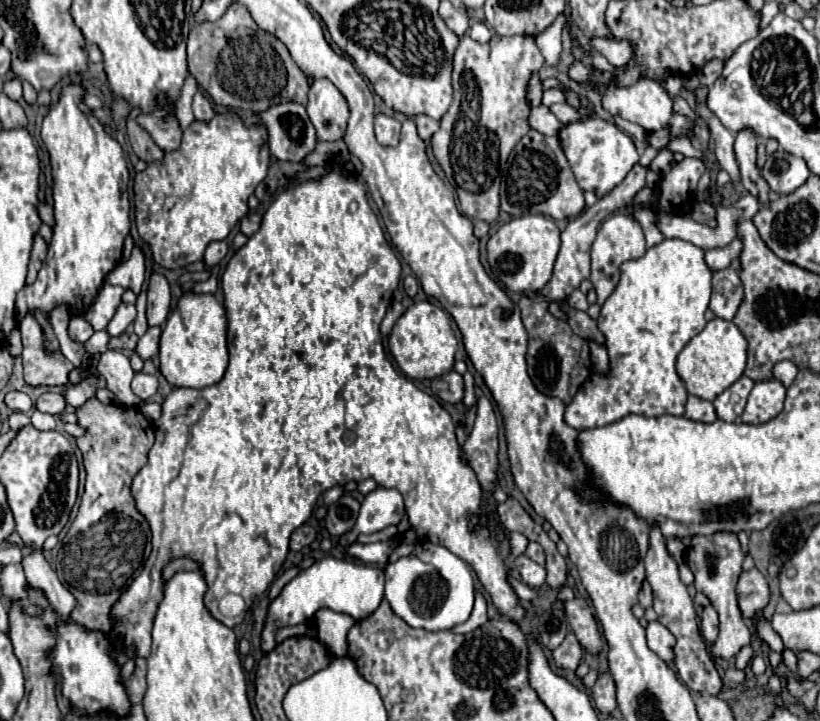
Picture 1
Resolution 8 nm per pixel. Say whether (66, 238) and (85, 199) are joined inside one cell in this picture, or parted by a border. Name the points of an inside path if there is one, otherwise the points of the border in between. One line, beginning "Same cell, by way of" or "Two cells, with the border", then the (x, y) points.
Same cell, by way of (67, 233)

